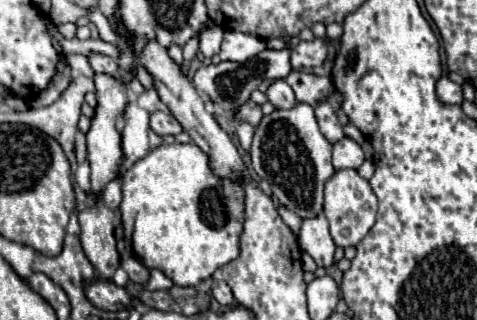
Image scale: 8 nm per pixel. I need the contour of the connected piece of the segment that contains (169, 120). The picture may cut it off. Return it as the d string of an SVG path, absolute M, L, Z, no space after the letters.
M154 112L150 114L150 128L160 134L160 136L166 136L166 134L180 134L182 128L180 124L176 122L176 118L168 112Z

